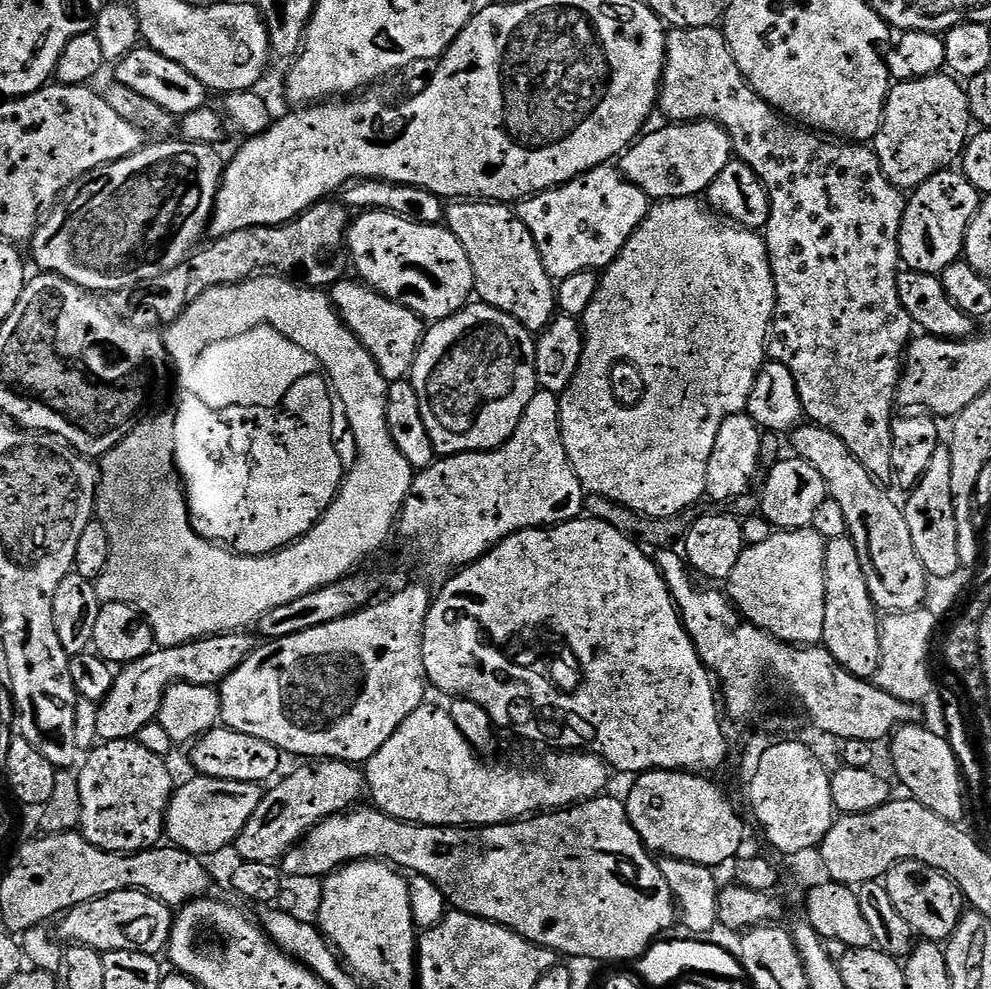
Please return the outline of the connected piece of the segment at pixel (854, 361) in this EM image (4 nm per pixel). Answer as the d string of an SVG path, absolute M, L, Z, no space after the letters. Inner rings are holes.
M713 26L711 28L681 28L679 30L673 31L671 35L669 35L668 59L664 65L664 79L660 89L658 108L661 113L664 111L665 114L669 116L669 121L672 122L695 122L697 120L710 120L714 124L719 124L722 128L727 128L728 135L732 137L733 153L735 153L739 159L745 160L745 162L747 162L747 164L752 167L754 172L758 174L760 181L764 183L765 188L768 189L768 197L772 203L772 209L768 215L766 243L768 245L768 260L772 263L772 277L776 283L776 315L772 317L772 327L768 333L768 342L766 345L767 355L773 360L782 362L794 374L796 385L798 386L798 394L800 395L801 402L804 404L805 417L807 417L811 423L822 424L824 427L831 430L831 432L834 434L838 434L842 438L842 442L846 442L846 446L850 450L850 454L854 454L854 458L858 458L858 462L862 462L862 466L866 466L868 473L871 474L874 479L877 480L877 482L885 482L884 480L891 481L894 476L892 473L892 422L894 419L894 413L892 413L892 411L894 411L895 408L898 408L898 389L900 386L900 377L902 375L902 357L905 355L906 349L914 336L914 325L912 323L912 319L910 318L910 314L902 306L900 295L898 294L898 282L896 281L896 277L902 268L902 261L900 258L900 223L904 217L904 206L906 203L901 189L897 188L896 185L891 184L888 179L884 177L884 171L880 165L880 160L871 147L865 146L860 142L833 142L831 139L821 138L815 131L809 130L807 127L801 126L799 123L789 122L783 115L781 115L779 111L777 111L777 109L773 108L771 104L768 104L766 101L764 101L764 99L761 98L758 93L756 93L755 90L751 88L751 86L749 86L747 78L742 74L742 70L738 70L738 62L734 62L734 54L726 42L723 31L721 31L719 27Z

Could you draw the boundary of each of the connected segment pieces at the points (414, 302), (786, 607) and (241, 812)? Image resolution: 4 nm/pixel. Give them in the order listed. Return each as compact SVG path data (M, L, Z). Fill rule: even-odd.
M364 210L357 216L349 223L346 247L355 275L369 288L414 310L425 322L444 320L469 303L474 292L470 258L447 227L419 224L375 210Z
M797 528L773 531L766 542L745 547L726 588L741 617L786 644L819 645L826 622L825 543L812 528Z
M199 774L193 775L193 780L188 780L184 785L175 789L172 803L168 808L166 821L166 836L175 847L184 849L185 852L203 854L221 850L222 847L231 845L239 836L240 831L250 822L254 810L258 810L262 788L259 784L250 782L230 782L222 778L210 778Z

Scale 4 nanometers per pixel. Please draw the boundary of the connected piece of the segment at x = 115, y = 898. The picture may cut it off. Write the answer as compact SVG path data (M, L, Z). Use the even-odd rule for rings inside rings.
M111 892L96 900L91 900L89 904L76 905L59 921L65 938L72 940L68 942L76 942L82 938L83 943L90 948L95 948L101 954L141 951L144 945L140 944L146 943L148 936L157 936L161 942L167 941L170 936L167 923L164 925L152 920L148 924L147 902L149 901L144 898L140 898L140 901L128 900L128 898L130 898L128 892Z

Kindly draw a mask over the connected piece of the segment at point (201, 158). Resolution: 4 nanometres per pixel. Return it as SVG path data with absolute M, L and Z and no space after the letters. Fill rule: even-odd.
M168 138L163 142L152 142L147 146L140 148L134 154L130 154L126 158L121 160L115 160L109 164L103 164L100 168L95 168L92 172L88 173L86 179L94 186L90 188L84 188L80 200L76 204L88 204L84 208L80 208L76 214L70 216L70 222L66 226L60 228L60 232L56 236L50 238L50 224L46 223L43 219L37 223L36 231L33 232L30 241L30 247L32 247L32 260L37 264L41 273L52 272L56 276L66 278L70 282L74 282L78 286L88 289L93 294L101 294L100 292L120 292L123 288L132 288L135 286L142 286L148 280L158 278L162 274L166 274L170 270L174 270L174 266L178 266L183 260L188 259L193 252L197 251L198 245L205 239L206 233L209 231L212 222L212 212L216 208L216 195L220 190L220 182L224 178L224 170L226 167L225 161L220 161L220 156L216 153L217 149L211 144L194 144L187 139L179 138L180 140L174 140L176 138ZM104 204L104 210L102 210L102 220L86 234L86 218L90 212L94 212L96 208L100 208Z

